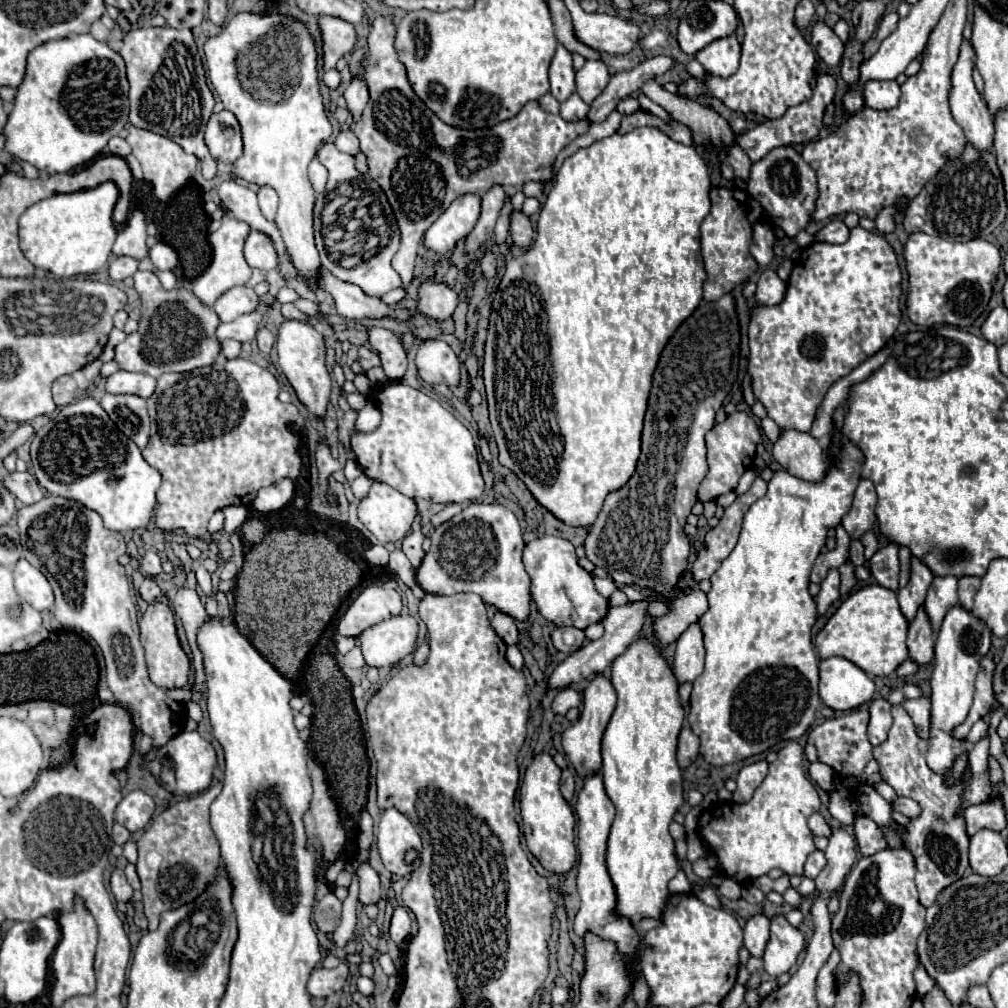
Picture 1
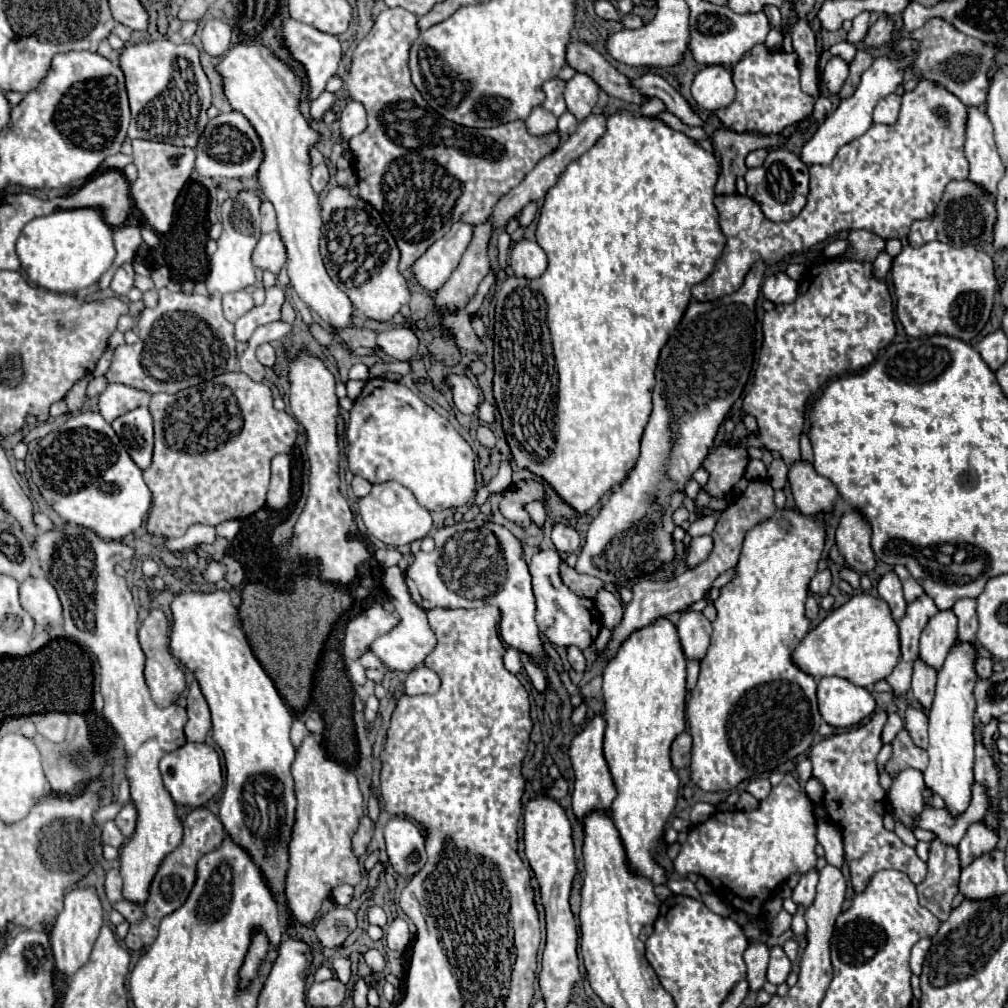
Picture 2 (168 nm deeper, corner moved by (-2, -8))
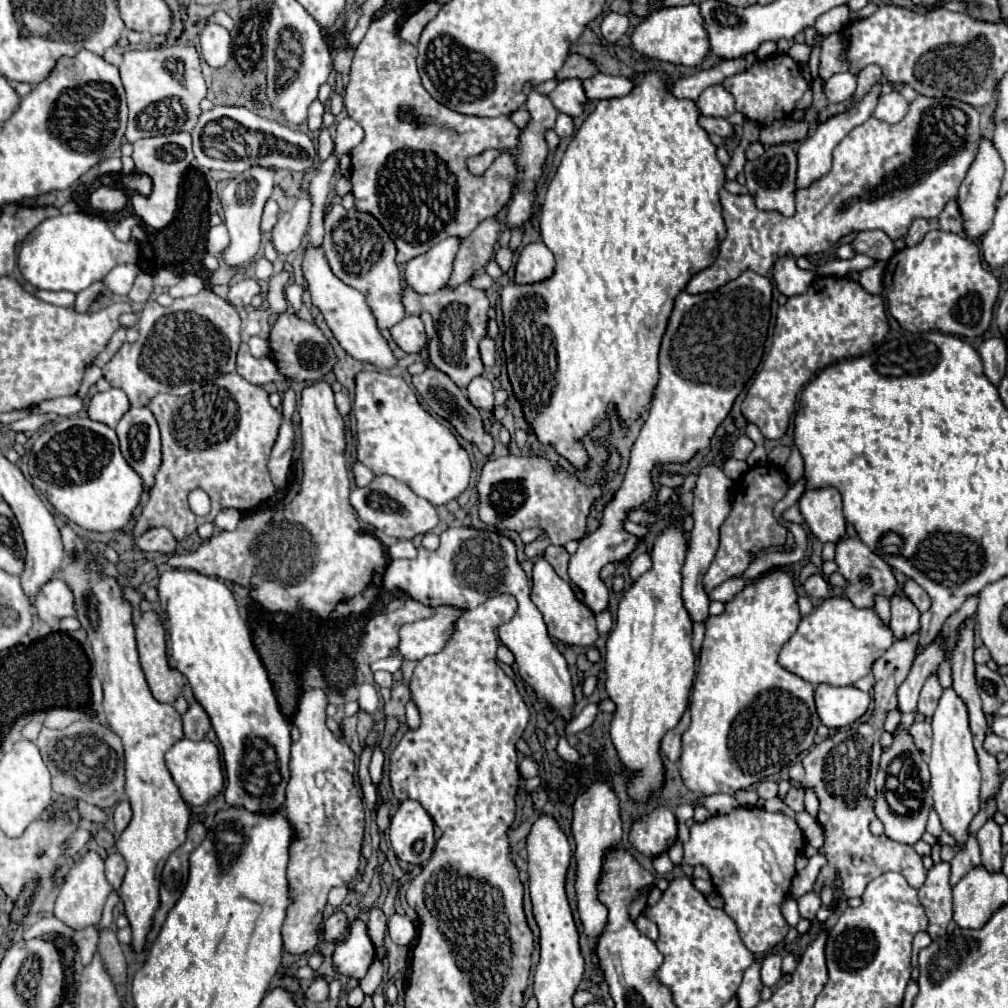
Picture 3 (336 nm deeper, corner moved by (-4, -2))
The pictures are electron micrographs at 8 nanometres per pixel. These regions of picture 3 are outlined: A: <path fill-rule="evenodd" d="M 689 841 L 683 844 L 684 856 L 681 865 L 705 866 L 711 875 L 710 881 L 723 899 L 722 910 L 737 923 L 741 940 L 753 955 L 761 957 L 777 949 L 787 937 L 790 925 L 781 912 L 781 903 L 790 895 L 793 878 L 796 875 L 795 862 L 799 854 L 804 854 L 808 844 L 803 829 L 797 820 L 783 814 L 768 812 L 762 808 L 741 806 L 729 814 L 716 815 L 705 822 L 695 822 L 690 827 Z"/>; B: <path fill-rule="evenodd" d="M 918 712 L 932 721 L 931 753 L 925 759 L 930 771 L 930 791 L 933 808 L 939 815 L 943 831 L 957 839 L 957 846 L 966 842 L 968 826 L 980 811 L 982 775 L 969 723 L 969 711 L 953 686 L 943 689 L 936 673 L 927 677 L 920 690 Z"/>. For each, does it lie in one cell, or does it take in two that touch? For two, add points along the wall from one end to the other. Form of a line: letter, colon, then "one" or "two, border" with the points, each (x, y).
A: one
B: two, border (944, 689), (941, 692), (931, 719)

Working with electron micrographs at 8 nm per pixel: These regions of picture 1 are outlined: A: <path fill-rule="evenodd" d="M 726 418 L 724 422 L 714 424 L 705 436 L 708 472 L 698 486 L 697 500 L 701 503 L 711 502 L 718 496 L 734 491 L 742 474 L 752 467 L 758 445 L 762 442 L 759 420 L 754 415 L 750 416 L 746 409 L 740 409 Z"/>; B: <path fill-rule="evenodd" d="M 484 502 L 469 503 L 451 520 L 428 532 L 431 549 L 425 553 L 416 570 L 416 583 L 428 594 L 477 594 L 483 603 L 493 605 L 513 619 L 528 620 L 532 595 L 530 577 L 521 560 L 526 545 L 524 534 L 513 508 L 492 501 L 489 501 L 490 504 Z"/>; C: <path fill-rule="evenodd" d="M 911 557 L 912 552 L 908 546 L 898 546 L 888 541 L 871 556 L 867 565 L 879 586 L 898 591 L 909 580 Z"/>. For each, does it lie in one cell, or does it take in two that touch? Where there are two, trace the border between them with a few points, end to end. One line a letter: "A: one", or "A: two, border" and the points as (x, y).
A: one
B: one
C: two, border (900, 546), (897, 550), (899, 564), (897, 585), (899, 587)

